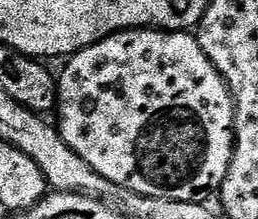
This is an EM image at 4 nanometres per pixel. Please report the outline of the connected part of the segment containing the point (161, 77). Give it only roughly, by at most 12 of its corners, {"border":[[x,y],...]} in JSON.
{"border":[[190,31],[57,74],[58,134],[127,193],[221,190],[234,97]]}

